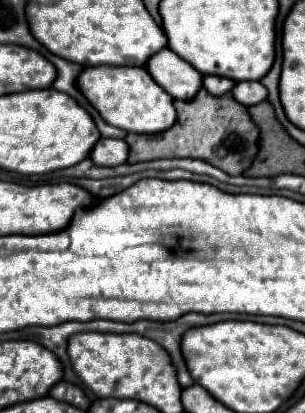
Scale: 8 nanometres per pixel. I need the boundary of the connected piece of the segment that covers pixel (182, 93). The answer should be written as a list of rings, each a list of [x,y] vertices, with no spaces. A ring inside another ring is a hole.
[[[167,47],[149,59],[147,71],[173,99],[191,101],[203,87],[203,75]]]

